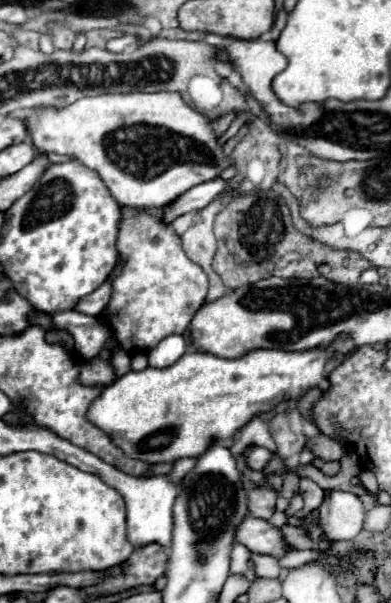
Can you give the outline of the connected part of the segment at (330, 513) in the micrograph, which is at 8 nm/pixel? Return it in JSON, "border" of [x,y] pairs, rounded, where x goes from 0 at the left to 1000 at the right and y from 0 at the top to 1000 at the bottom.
{"border":[[[831,814],[831,831],[821,834],[821,877],[841,897],[877,897],[877,894],[903,894],[923,877],[928,877],[928,854],[934,844],[923,837],[923,828],[908,824],[903,818],[882,814]]]}

